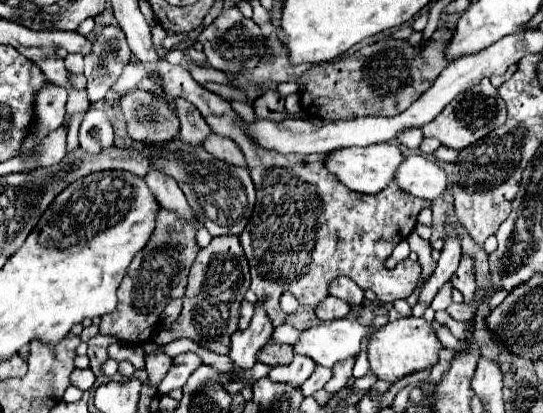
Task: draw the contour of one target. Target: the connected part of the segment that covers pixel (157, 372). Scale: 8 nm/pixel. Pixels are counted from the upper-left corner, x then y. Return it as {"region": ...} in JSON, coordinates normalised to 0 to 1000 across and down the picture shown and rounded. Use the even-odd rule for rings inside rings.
{"region":[[[293,838],[293,847],[267,862],[267,886],[271,886],[271,906],[274,906],[278,930],[289,935],[300,920],[300,910],[308,906],[308,896],[315,886],[315,867]]]}

